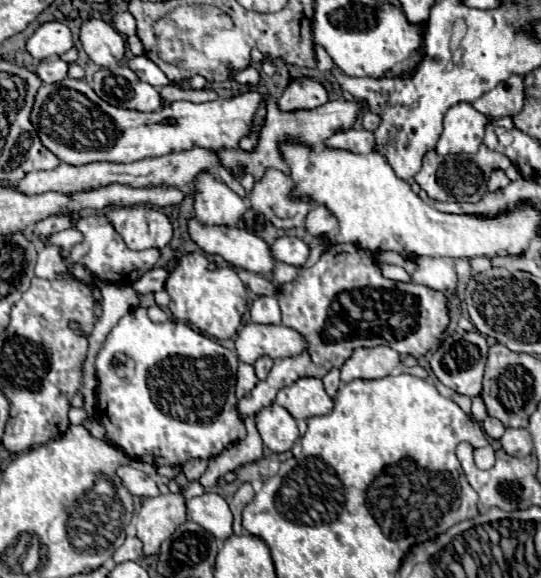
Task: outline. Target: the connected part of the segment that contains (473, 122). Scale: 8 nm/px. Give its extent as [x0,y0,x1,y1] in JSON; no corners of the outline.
[437,102,487,154]

